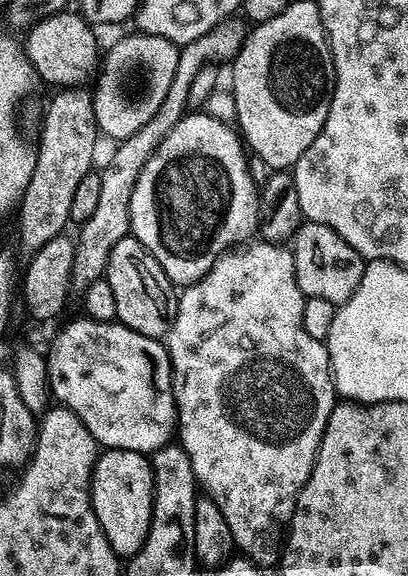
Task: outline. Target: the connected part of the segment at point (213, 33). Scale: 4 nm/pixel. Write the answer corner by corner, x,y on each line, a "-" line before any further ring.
228,18
217,22
217,26
213,26
205,34
201,34
201,38
182,45
177,58
177,74
173,74
173,86
169,86
169,94
165,96
161,110
157,110
157,114
153,114
153,118
149,122
145,122
145,126
141,126
141,130
137,130
137,134
118,141
114,145
115,149
112,150
107,165
99,172
101,194
97,197
93,218
89,218
82,224
80,232
83,233
77,236
75,262
71,275
76,289
88,288
94,280
100,279
106,273
109,254
113,254
113,246
117,246
117,242
121,242
121,238
129,235
131,231
129,202
133,198
133,186
137,186
137,178
141,174
145,162
149,162
149,158
153,158
157,146
161,146
161,142
165,142
169,130
173,130
173,126
177,126
177,122
181,122
181,118
188,115
189,86
193,86
193,78
197,74
197,70
201,70
201,66
210,62
234,61
236,54
247,40
248,31
248,25
242,19

